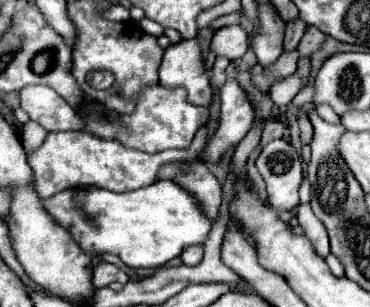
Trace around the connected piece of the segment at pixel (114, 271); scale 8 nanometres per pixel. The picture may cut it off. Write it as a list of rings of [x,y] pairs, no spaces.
[[[98,262],[96,268],[94,268],[94,286],[108,286],[112,282],[120,282],[120,284],[126,284],[130,278],[128,274],[118,268],[116,264],[110,264],[110,262]]]

